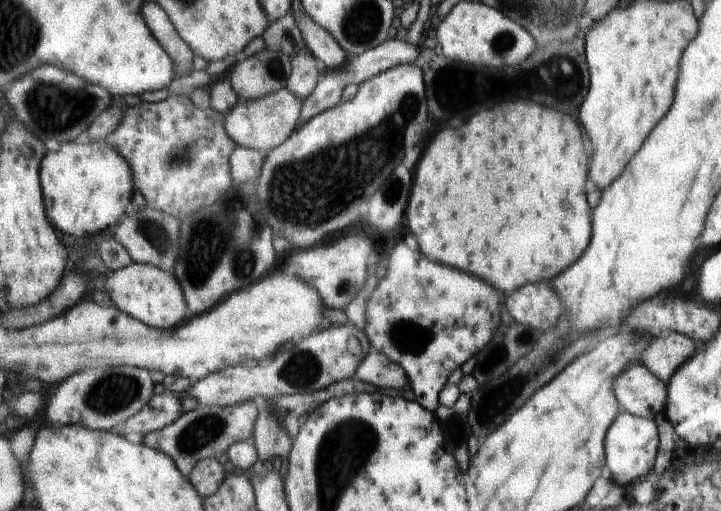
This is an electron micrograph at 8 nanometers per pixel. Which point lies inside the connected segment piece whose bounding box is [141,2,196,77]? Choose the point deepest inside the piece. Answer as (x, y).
(161, 26)

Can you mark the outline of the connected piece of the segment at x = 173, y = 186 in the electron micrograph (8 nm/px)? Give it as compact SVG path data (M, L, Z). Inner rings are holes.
M170 93L163 101L123 106L121 123L106 141L114 145L130 163L135 188L144 196L147 206L164 211L180 221L202 206L212 206L232 186L230 158L237 149L237 144L227 133L225 115L211 107L200 110L184 95Z

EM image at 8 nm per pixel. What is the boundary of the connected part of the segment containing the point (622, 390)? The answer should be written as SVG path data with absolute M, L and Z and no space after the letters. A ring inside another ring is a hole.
M642 362L632 363L614 381L621 410L642 418L654 418L666 402L666 385Z

